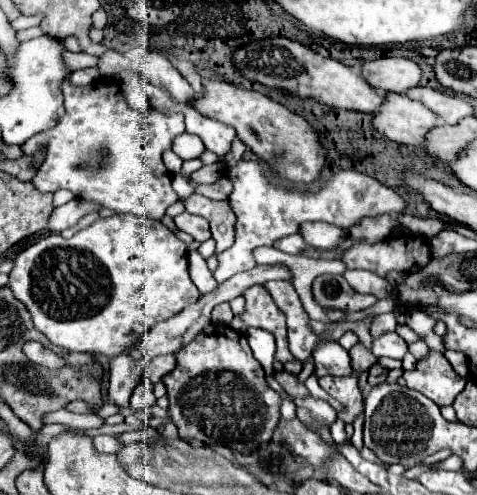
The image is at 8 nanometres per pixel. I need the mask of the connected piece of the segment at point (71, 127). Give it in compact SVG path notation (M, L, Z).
M102 77L86 87L76 87L68 79L64 79L60 83L60 89L66 107L64 117L58 121L58 125L54 125L52 133L40 133L36 135L36 143L20 145L24 155L34 153L40 145L48 147L46 161L32 177L32 185L42 193L56 193L58 189L68 189L74 193L76 199L98 203L116 213L134 213L138 217L150 217L160 221L164 217L164 211L178 201L178 195L172 189L172 173L168 173L162 163L162 151L170 149L172 139L184 133L184 115L164 113L156 107L150 107L148 113L132 109L122 95L120 83L112 77Z

